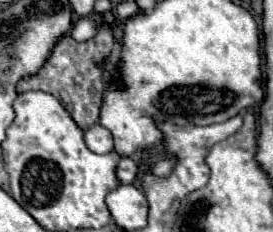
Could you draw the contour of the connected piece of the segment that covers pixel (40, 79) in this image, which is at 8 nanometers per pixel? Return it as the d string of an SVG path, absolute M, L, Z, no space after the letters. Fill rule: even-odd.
M99 28L97 36L87 42L75 42L69 34L61 36L51 50L51 56L45 60L43 68L35 76L23 78L17 84L19 94L25 90L41 90L51 96L55 96L63 108L71 114L75 124L81 130L91 128L99 122L99 110L101 110L101 96L103 96L103 78L101 78L101 66L95 64L95 60L103 60L109 56L113 48L113 36L107 28Z

